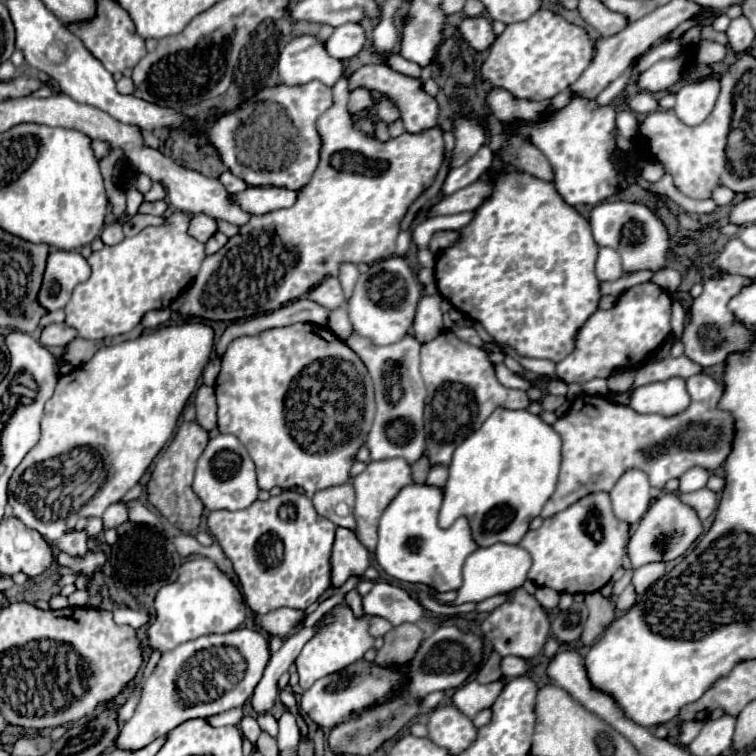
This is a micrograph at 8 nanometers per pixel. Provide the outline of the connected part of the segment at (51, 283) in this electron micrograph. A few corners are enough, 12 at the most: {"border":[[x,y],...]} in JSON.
{"border":[[80,252],[48,256],[38,304],[64,308],[90,266]]}

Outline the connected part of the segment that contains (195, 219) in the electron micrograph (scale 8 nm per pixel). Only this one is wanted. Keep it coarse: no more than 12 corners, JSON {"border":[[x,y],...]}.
{"border":[[192,216],[190,234],[208,242],[218,230],[214,218]]}

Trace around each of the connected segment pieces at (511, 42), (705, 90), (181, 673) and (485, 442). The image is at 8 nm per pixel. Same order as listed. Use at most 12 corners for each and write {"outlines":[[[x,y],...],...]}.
{"outlines":[[[542,8],[506,26],[478,74],[542,102],[578,80],[594,44]],[[708,76],[676,92],[676,116],[688,126],[704,122],[720,82]],[[248,626],[162,654],[116,746],[242,706],[268,636]],[[496,408],[454,450],[438,526],[518,544],[556,490],[560,436]]]}

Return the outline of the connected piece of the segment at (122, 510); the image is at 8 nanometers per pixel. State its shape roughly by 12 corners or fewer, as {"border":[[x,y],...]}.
{"border":[[114,502],[102,516],[104,528],[128,520],[128,504]]}

